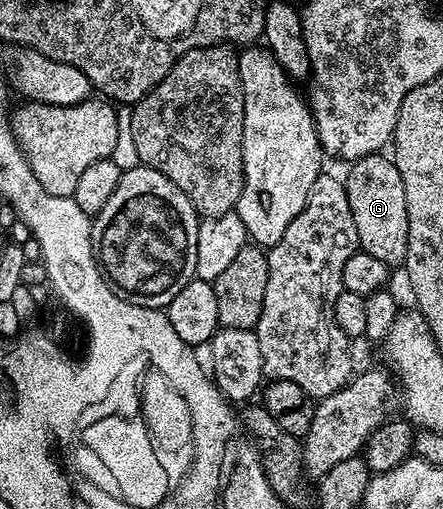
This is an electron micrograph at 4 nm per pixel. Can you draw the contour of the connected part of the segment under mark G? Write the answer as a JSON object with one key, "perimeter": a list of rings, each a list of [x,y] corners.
{"perimeter":[[[382,151],[362,157],[347,169],[350,170],[344,176],[344,184],[348,207],[352,207],[352,223],[356,223],[359,250],[380,259],[380,263],[388,267],[405,266],[408,255],[408,199],[404,195],[404,179],[400,179],[400,171]]]}

